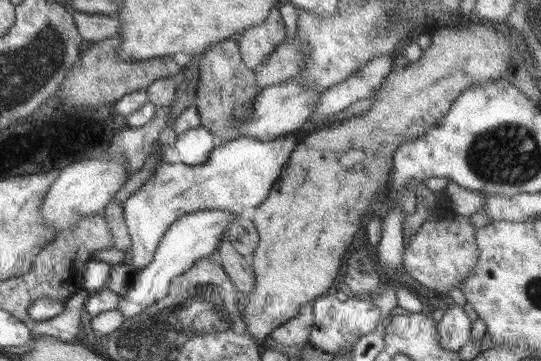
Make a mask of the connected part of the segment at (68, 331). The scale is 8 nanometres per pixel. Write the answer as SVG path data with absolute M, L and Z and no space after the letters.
M82 289L78 293L71 295L66 301L66 307L52 319L46 321L36 321L33 326L33 337L54 337L62 341L74 341L80 335L80 316L82 307L89 296L89 292Z

